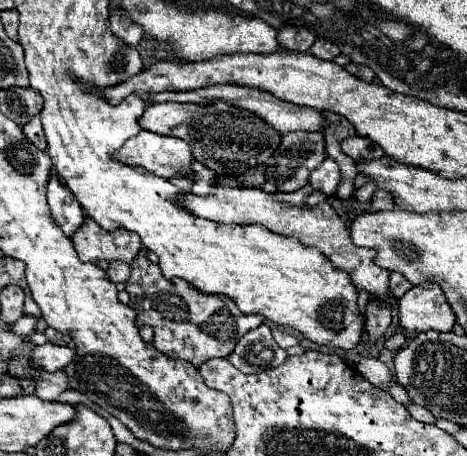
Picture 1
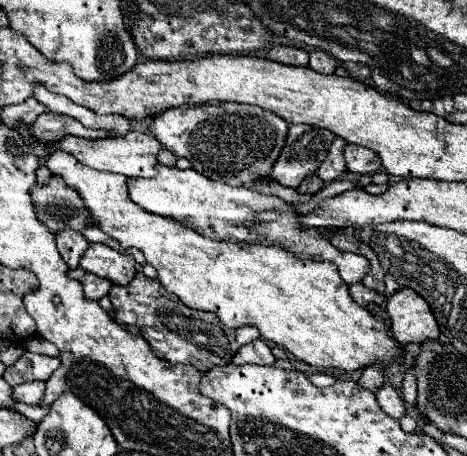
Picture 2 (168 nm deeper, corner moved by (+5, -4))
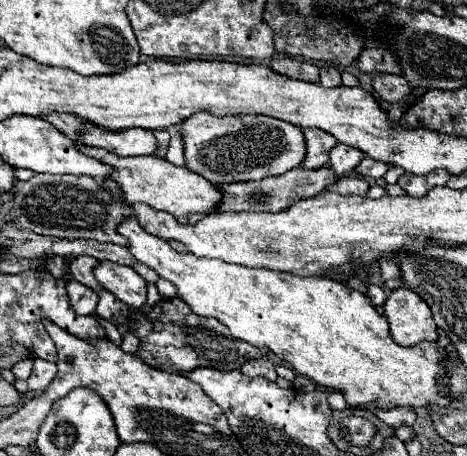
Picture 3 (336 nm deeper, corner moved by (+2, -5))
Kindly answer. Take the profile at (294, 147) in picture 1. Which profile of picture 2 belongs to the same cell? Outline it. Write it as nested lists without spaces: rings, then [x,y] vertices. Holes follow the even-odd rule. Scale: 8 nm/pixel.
[[[292,125],[288,129],[286,145],[276,159],[270,177],[278,183],[298,189],[298,185],[312,175],[334,141],[334,133],[314,125]]]

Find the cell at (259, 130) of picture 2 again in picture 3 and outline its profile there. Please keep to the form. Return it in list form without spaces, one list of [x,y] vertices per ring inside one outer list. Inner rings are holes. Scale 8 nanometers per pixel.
[[[201,112],[181,124],[181,134],[187,168],[201,174],[211,184],[263,180],[265,176],[283,174],[299,166],[307,152],[305,136],[297,126],[269,116],[245,114],[217,118],[209,112]]]

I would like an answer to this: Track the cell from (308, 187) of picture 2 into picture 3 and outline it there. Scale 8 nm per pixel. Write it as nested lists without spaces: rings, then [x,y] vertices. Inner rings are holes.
[[[293,168],[281,176],[267,176],[259,182],[235,182],[235,184],[215,184],[215,188],[221,192],[221,202],[219,202],[219,210],[227,212],[281,212],[285,208],[289,208],[291,204],[303,200],[303,198],[313,198],[317,194],[321,194],[329,184],[335,184],[335,180],[339,180],[339,176],[329,168],[317,168],[317,170],[307,170],[307,168]]]

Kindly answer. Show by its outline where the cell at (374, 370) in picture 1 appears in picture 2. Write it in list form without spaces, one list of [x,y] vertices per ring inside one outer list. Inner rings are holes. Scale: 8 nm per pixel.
[[[384,383],[382,387],[378,387],[378,389],[374,391],[374,395],[376,395],[380,407],[382,407],[388,415],[400,419],[400,417],[406,413],[404,401],[400,399],[400,395],[396,393],[396,389],[394,389],[392,385],[386,385],[386,383]]]

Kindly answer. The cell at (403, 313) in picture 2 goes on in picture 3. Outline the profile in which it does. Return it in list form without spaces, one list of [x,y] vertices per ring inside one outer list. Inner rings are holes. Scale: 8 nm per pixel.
[[[397,288],[383,304],[393,340],[399,346],[413,346],[423,340],[437,340],[437,326],[431,308],[409,288]]]

